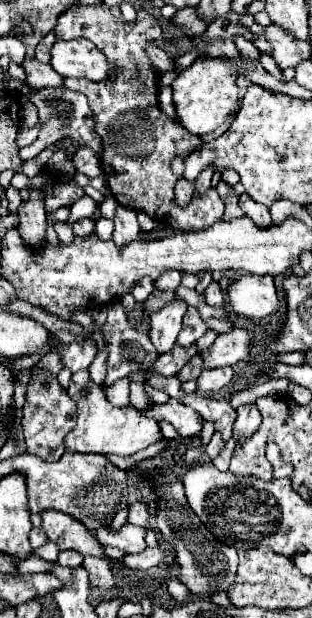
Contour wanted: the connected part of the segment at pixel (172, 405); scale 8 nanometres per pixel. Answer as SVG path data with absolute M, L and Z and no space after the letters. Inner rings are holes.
M169 399L169 401L163 403L163 405L153 403L153 405L149 405L147 409L143 409L141 413L143 413L145 417L155 419L157 423L161 423L161 421L171 423L171 425L175 427L175 431L177 431L179 435L183 435L183 437L199 435L201 429L203 429L197 411L191 409L191 407L187 407L187 405L183 405L183 403L179 403L177 399Z

